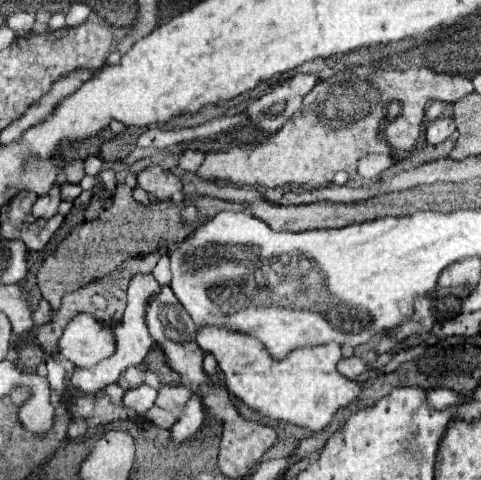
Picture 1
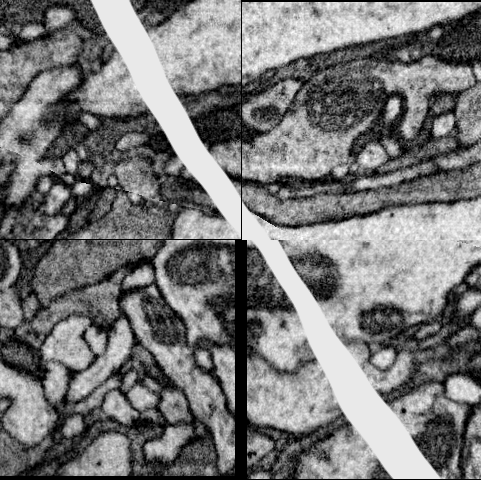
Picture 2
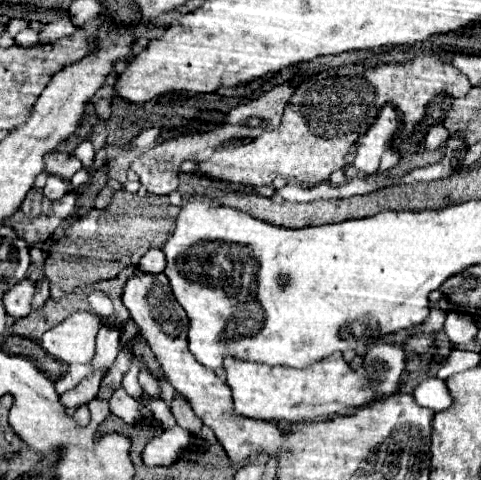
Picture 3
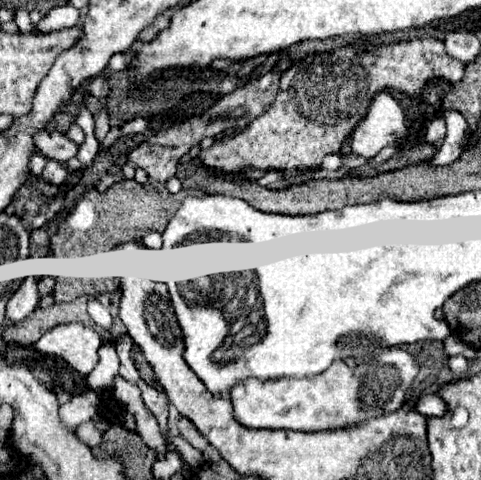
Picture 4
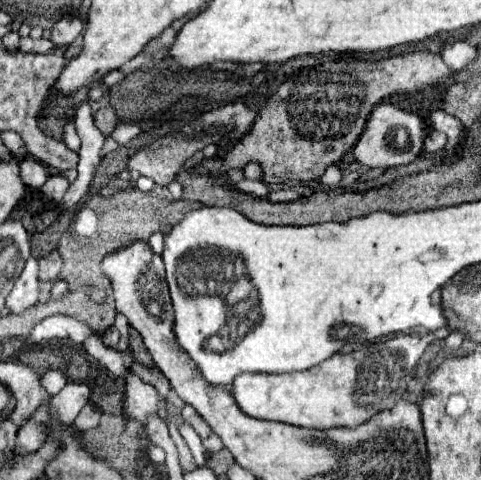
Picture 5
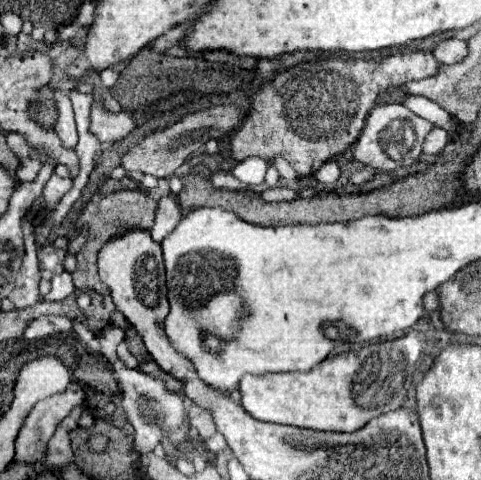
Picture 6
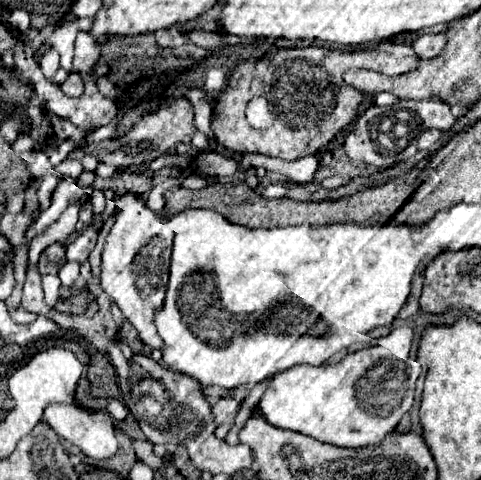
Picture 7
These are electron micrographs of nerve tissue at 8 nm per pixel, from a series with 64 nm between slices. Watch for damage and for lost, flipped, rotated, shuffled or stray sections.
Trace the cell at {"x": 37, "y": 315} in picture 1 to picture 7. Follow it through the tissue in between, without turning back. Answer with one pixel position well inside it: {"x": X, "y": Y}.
{"x": 51, "y": 261}

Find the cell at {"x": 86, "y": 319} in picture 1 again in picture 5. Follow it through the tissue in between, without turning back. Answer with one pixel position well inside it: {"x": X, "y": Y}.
{"x": 62, "y": 327}

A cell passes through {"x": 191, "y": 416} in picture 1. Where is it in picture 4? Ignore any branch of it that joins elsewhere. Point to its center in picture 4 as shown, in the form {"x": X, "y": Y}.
{"x": 162, "y": 470}

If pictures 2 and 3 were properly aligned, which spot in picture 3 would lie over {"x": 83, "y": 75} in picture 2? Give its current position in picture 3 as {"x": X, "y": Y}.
{"x": 105, "y": 70}

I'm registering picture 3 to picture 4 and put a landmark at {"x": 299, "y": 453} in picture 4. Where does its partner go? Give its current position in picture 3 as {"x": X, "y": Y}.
{"x": 298, "y": 445}

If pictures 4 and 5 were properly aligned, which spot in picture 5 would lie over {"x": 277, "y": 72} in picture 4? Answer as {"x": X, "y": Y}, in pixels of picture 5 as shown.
{"x": 279, "y": 87}

